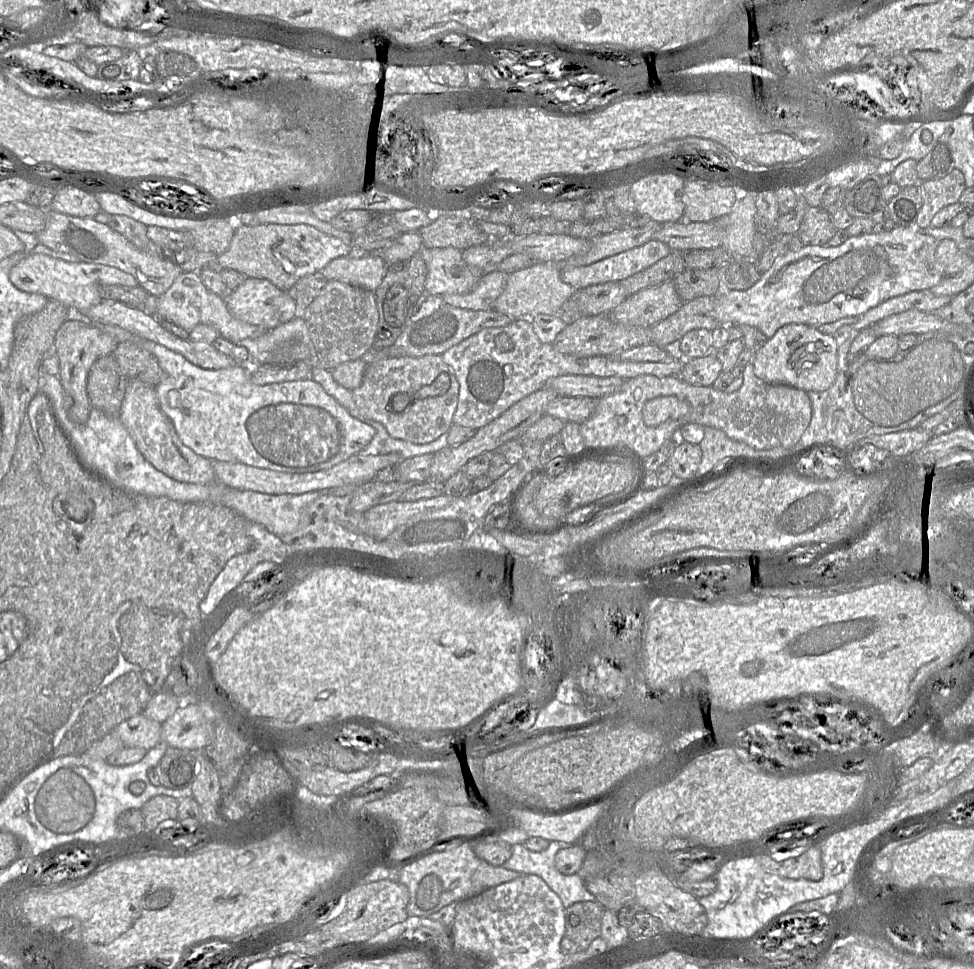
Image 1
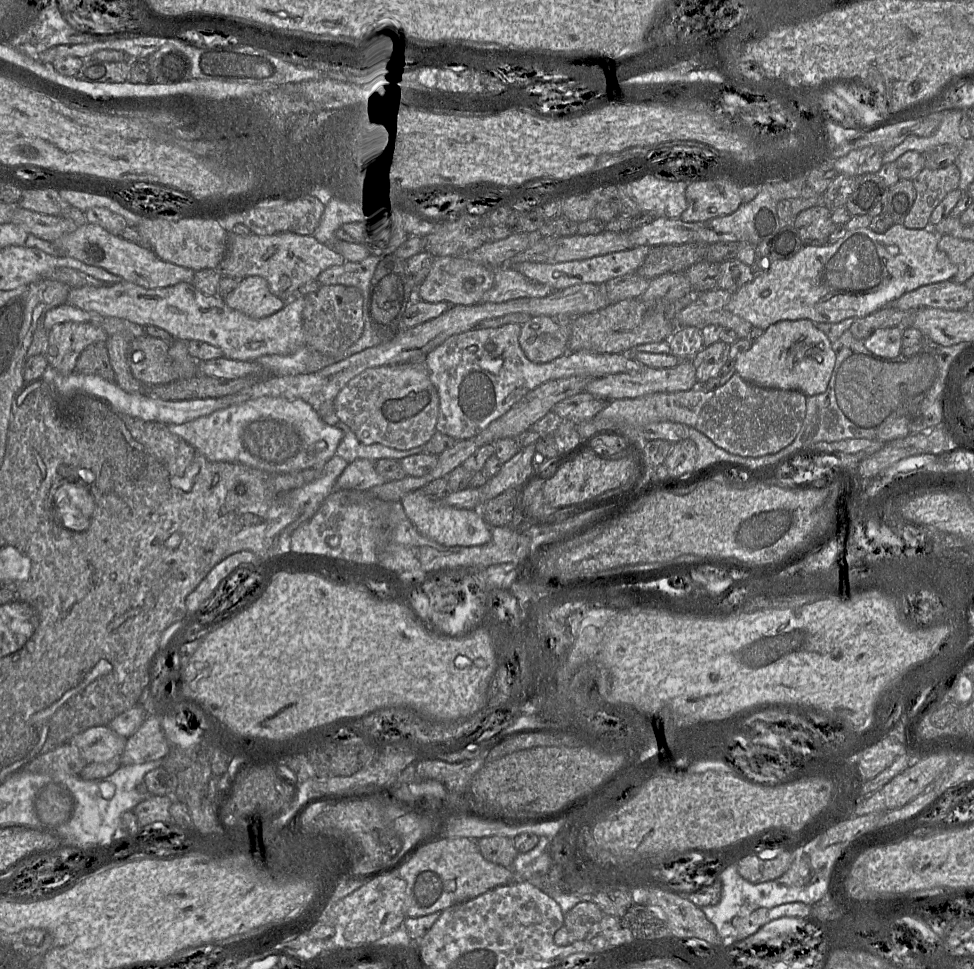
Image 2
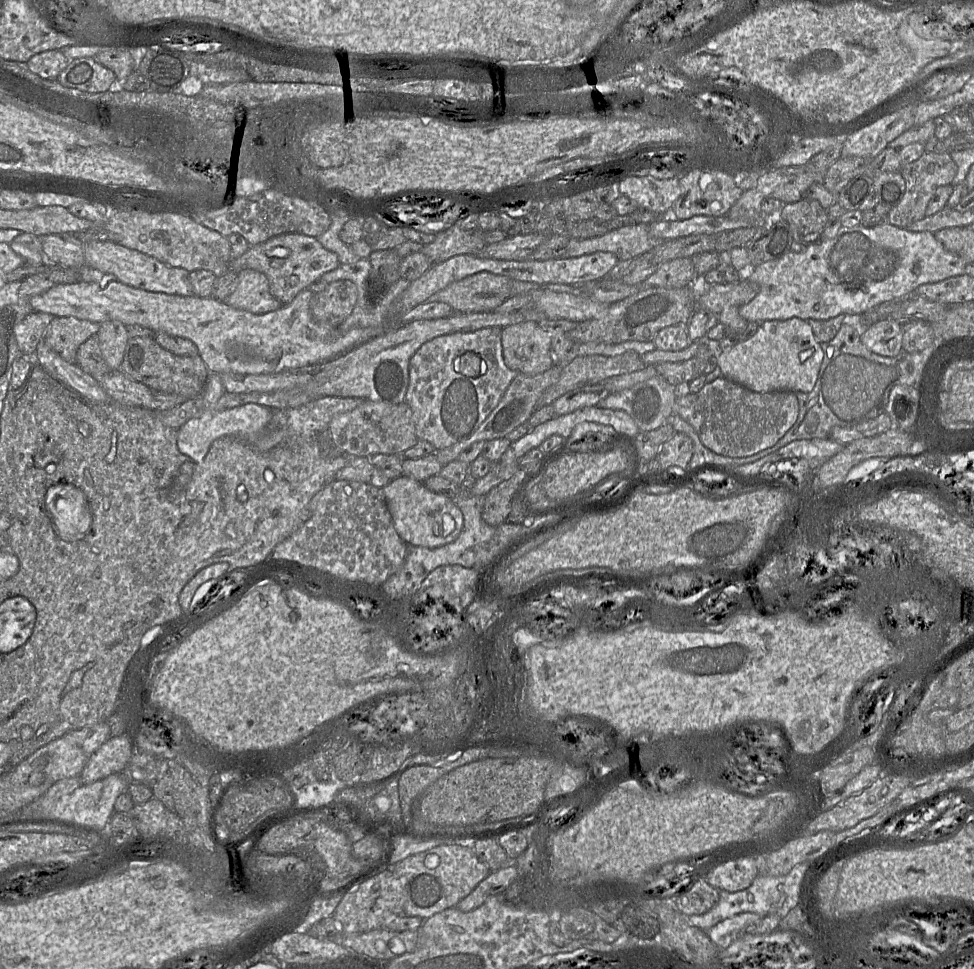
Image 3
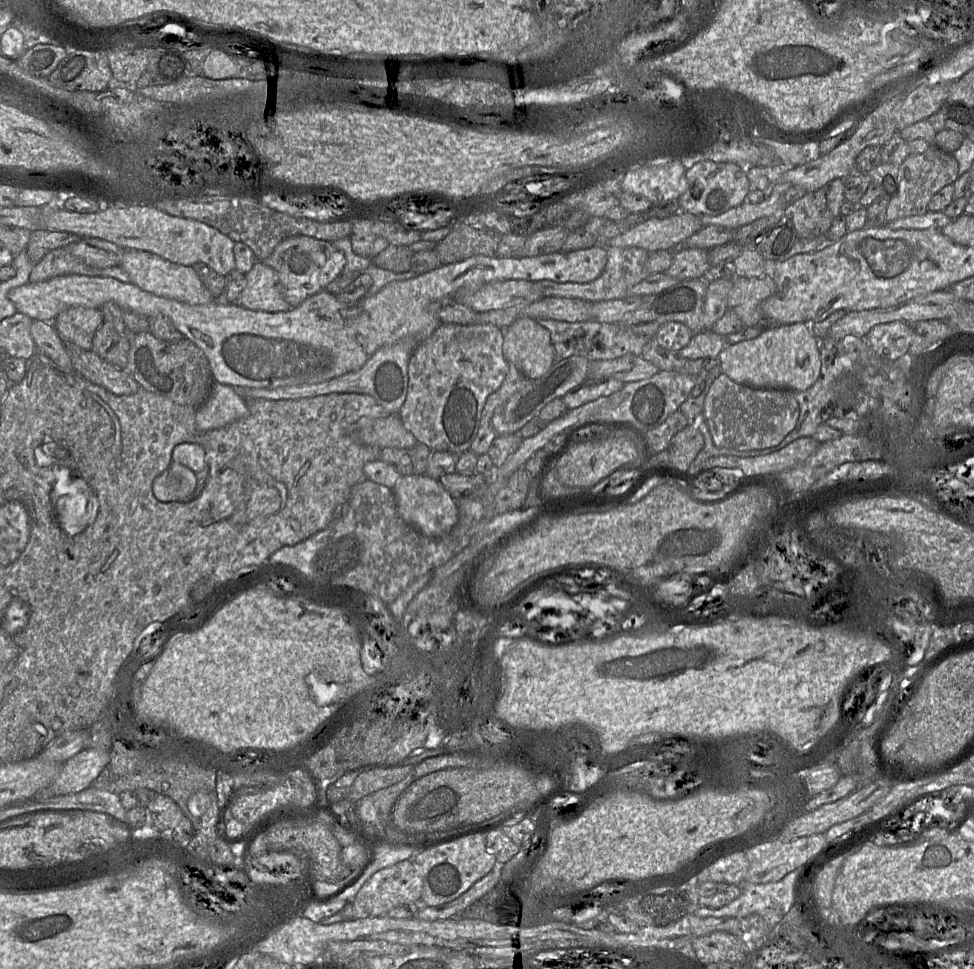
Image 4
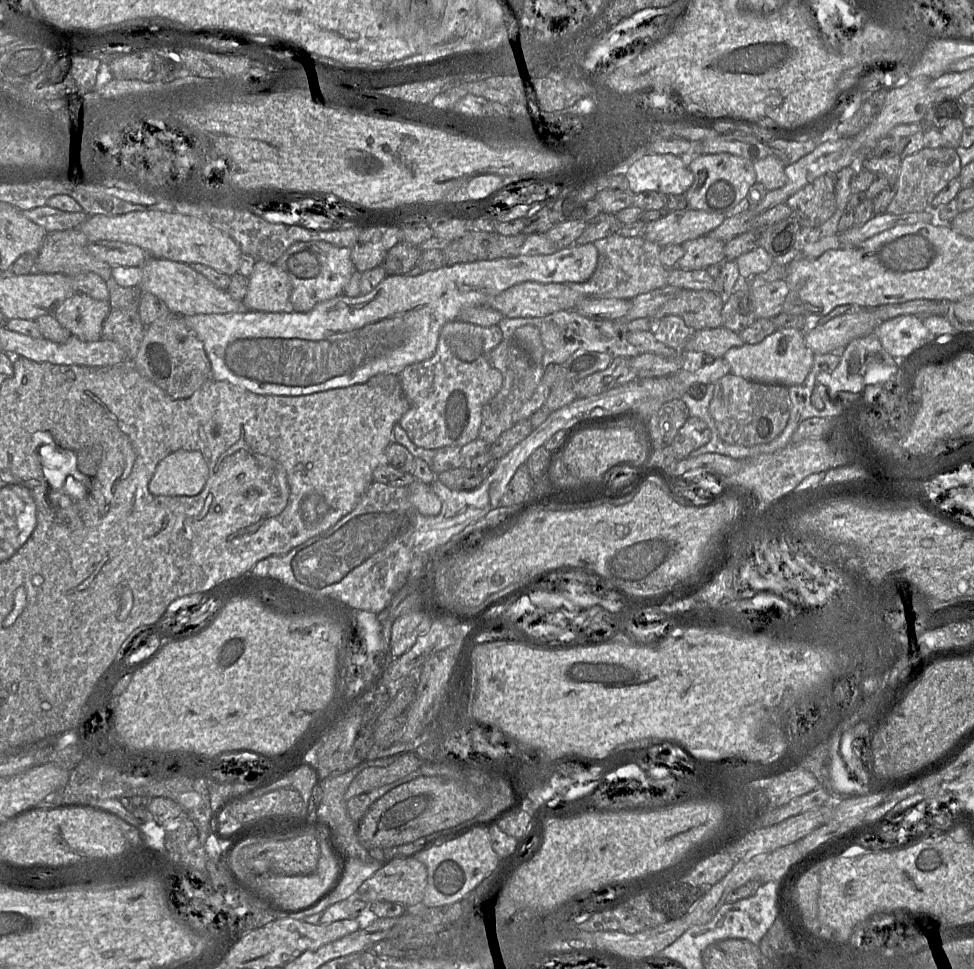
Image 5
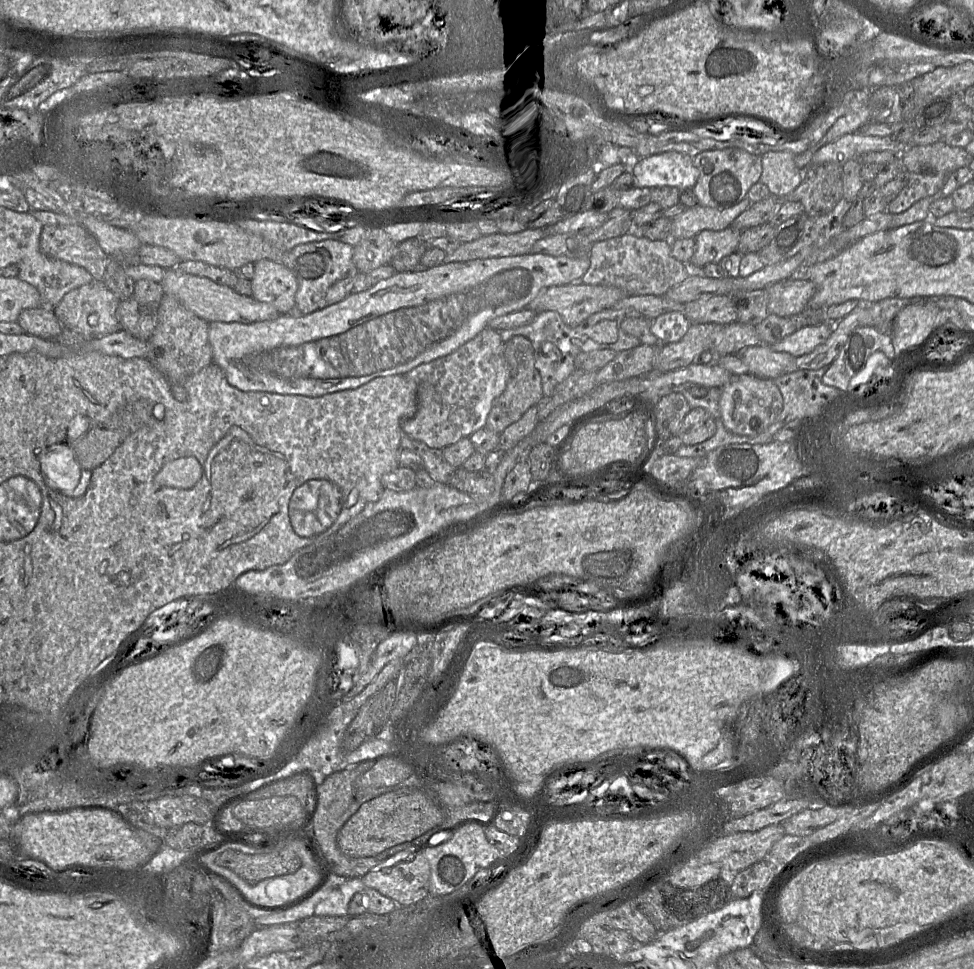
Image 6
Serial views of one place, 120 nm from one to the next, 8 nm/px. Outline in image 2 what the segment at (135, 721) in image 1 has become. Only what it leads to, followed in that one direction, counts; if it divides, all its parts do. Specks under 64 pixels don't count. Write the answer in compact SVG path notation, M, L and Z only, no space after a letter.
M99 725L75 735L68 743L78 748L88 764L121 757L128 738L120 736L108 725Z

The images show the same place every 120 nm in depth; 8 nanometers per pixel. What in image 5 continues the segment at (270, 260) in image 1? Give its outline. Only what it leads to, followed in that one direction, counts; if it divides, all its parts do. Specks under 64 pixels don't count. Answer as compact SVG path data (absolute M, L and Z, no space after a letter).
M325 241L297 242L291 245L275 265L283 270L291 282L290 301L294 311L308 312L320 302L341 295L354 273L351 248L337 247Z

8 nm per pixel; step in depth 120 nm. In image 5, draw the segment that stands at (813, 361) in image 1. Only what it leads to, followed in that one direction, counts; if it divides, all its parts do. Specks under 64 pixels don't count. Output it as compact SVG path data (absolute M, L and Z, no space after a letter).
M794 328L777 329L758 344L747 344L730 348L723 356L731 367L731 373L744 379L784 385L786 387L804 382L810 372L814 352L804 341L804 332Z

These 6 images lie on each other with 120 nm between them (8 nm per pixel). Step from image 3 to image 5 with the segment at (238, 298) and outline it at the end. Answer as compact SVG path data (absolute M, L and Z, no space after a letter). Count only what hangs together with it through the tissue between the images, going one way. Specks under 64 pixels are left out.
M256 261L242 303L246 310L290 313L294 311L290 294L291 282L283 270L275 264Z

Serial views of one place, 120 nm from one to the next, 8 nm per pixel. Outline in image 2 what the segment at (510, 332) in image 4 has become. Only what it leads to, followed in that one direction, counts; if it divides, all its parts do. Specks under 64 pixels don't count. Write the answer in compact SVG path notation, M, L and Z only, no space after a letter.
M533 316L521 325L519 345L535 363L547 363L567 353L567 337L550 316Z

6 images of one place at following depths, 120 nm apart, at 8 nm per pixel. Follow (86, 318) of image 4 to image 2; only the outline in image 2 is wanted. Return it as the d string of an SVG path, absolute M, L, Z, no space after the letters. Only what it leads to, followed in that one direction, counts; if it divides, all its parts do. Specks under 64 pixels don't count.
M64 322L48 331L45 357L52 375L74 372L81 352L90 344L105 343L108 333L99 325L81 322Z

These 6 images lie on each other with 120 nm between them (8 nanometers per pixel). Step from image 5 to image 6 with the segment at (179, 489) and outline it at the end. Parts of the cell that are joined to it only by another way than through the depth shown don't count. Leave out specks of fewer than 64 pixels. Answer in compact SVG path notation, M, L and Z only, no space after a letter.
M195 457L167 462L154 477L155 485L181 489L192 488L202 476L202 467Z

